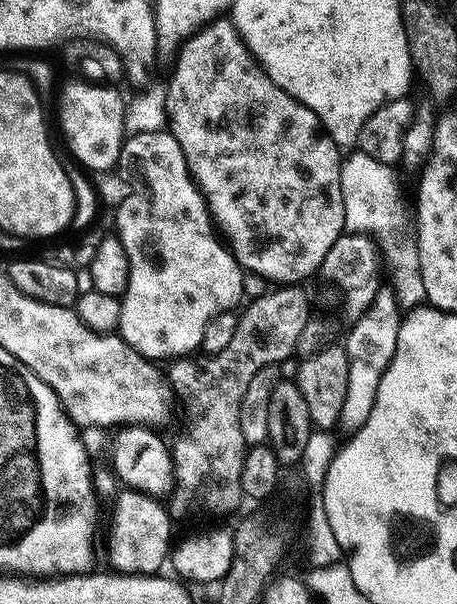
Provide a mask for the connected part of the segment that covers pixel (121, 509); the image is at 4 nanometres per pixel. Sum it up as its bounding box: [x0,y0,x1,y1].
[108,490,173,576]

